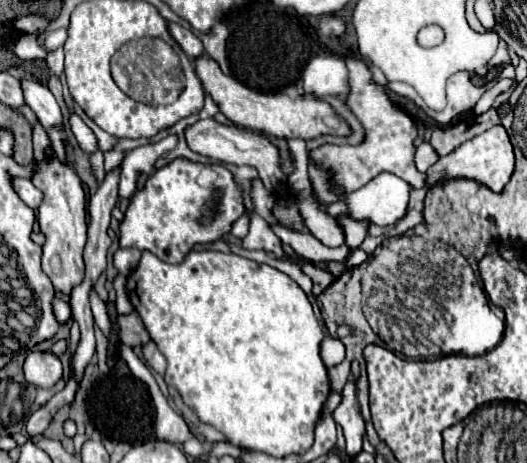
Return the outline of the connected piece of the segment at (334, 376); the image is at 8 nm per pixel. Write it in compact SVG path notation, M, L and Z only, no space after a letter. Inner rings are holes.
M351 268L351 270L345 270L343 276L339 276L325 292L321 292L317 296L317 304L321 308L321 316L323 316L323 322L329 330L329 336L333 338L339 338L343 344L345 344L345 360L333 368L329 368L329 382L331 382L331 390L335 392L341 392L343 386L347 384L347 380L351 378L351 364L353 360L357 360L360 364L360 376L355 380L355 386L357 391L357 399L360 406L361 414L365 420L366 434L376 433L375 428L372 423L370 407L369 407L369 383L367 378L366 364L363 358L363 349L367 344L377 343L380 346L387 347L384 342L379 340L379 336L371 330L371 326L367 324L363 312L361 312L361 272L363 268ZM339 326L345 326L347 332L345 334L339 334Z

